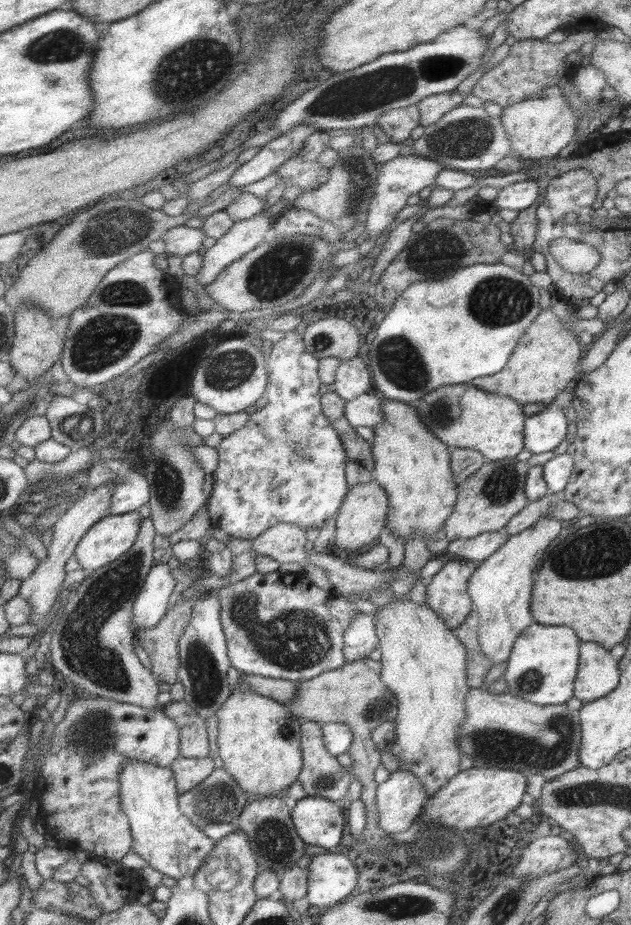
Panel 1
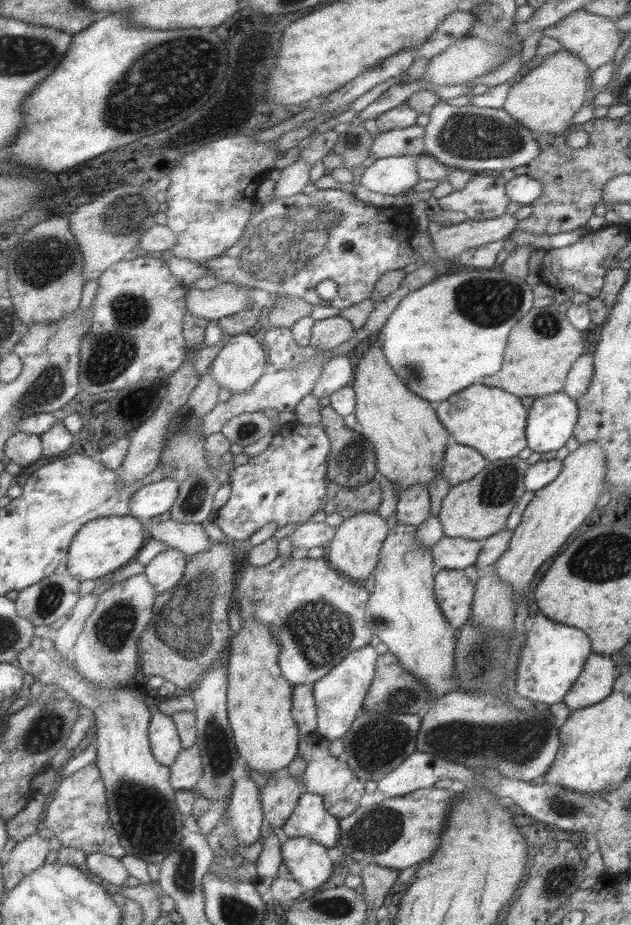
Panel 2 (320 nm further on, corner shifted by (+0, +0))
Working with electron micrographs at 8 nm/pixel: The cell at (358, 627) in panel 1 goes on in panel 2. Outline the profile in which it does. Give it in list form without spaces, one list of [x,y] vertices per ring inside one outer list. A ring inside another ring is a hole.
[[[369,644],[350,652],[330,671],[312,683],[312,695],[316,706],[316,733],[327,740],[344,736],[355,720],[368,693],[375,672],[377,653]]]

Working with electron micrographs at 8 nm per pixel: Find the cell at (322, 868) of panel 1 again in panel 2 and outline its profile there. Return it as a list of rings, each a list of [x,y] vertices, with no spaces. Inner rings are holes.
[[[305,837],[288,838],[280,844],[282,864],[287,867],[292,879],[304,889],[316,890],[333,869],[327,849]]]

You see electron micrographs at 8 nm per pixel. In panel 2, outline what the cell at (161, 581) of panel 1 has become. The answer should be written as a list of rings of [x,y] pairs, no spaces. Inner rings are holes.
[[[167,547],[158,552],[146,565],[144,565],[144,575],[153,585],[155,592],[168,591],[184,573],[186,565],[186,555],[177,549]]]

